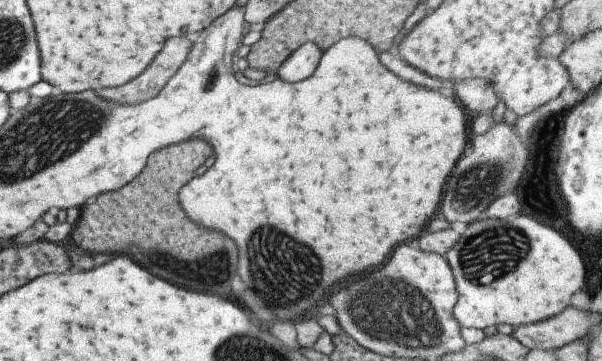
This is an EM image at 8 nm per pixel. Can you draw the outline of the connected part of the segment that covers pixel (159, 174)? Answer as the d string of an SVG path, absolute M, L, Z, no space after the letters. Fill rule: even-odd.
M203 138L187 140L181 144L157 150L155 154L149 156L143 172L133 182L123 186L123 190L117 192L113 198L101 194L99 198L95 198L95 202L86 202L73 226L74 230L70 234L68 242L75 243L81 250L94 256L103 253L119 254L119 252L125 252L135 262L139 262L147 270L151 270L151 274L157 274L173 284L189 286L195 290L207 290L209 294L221 294L221 296L229 298L231 286L233 286L231 280L235 278L235 266L237 266L237 256L239 256L235 242L231 242L231 238L227 238L221 232L205 230L205 228L197 226L195 222L191 222L187 218L187 214L183 212L179 198L177 198L179 188L191 180L193 172L197 172L199 166L205 164L209 154L211 154L209 142Z

